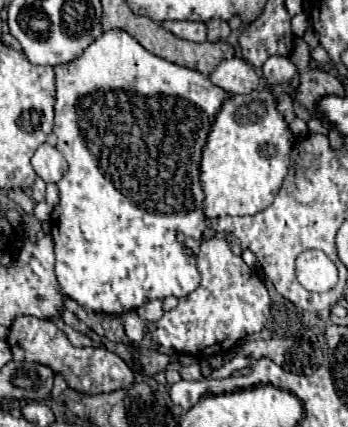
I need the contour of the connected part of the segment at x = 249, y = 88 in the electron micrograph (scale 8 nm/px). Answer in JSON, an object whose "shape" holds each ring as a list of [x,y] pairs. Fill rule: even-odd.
{"shape":[[[231,58],[221,62],[209,78],[213,84],[233,94],[251,94],[253,90],[257,90],[259,84],[259,76],[255,68],[243,58]]]}

